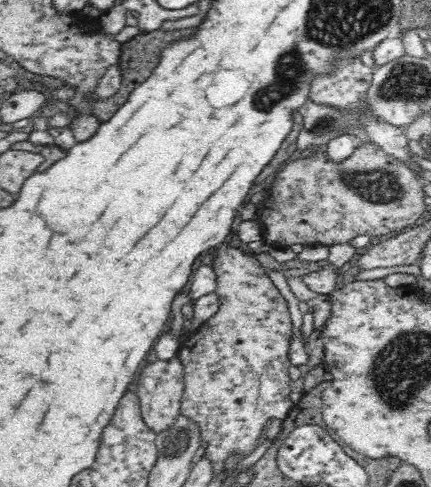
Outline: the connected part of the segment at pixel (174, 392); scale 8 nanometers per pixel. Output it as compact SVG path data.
M178 357L156 360L142 369L135 393L139 397L143 420L156 435L175 424L175 418L180 416L183 392L184 368Z

